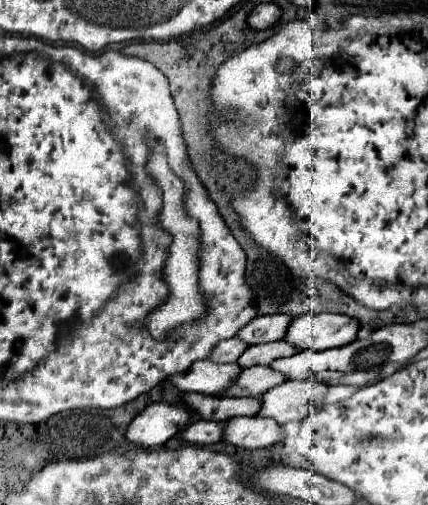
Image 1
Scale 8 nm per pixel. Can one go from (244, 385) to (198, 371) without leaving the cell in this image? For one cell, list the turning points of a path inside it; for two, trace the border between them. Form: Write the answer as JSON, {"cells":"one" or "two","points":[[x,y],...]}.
{"cells":"two","points":[[222,395],[222,393],[225,392],[225,390],[228,390],[236,382],[236,379],[239,377],[239,374],[241,374],[242,369]]}

